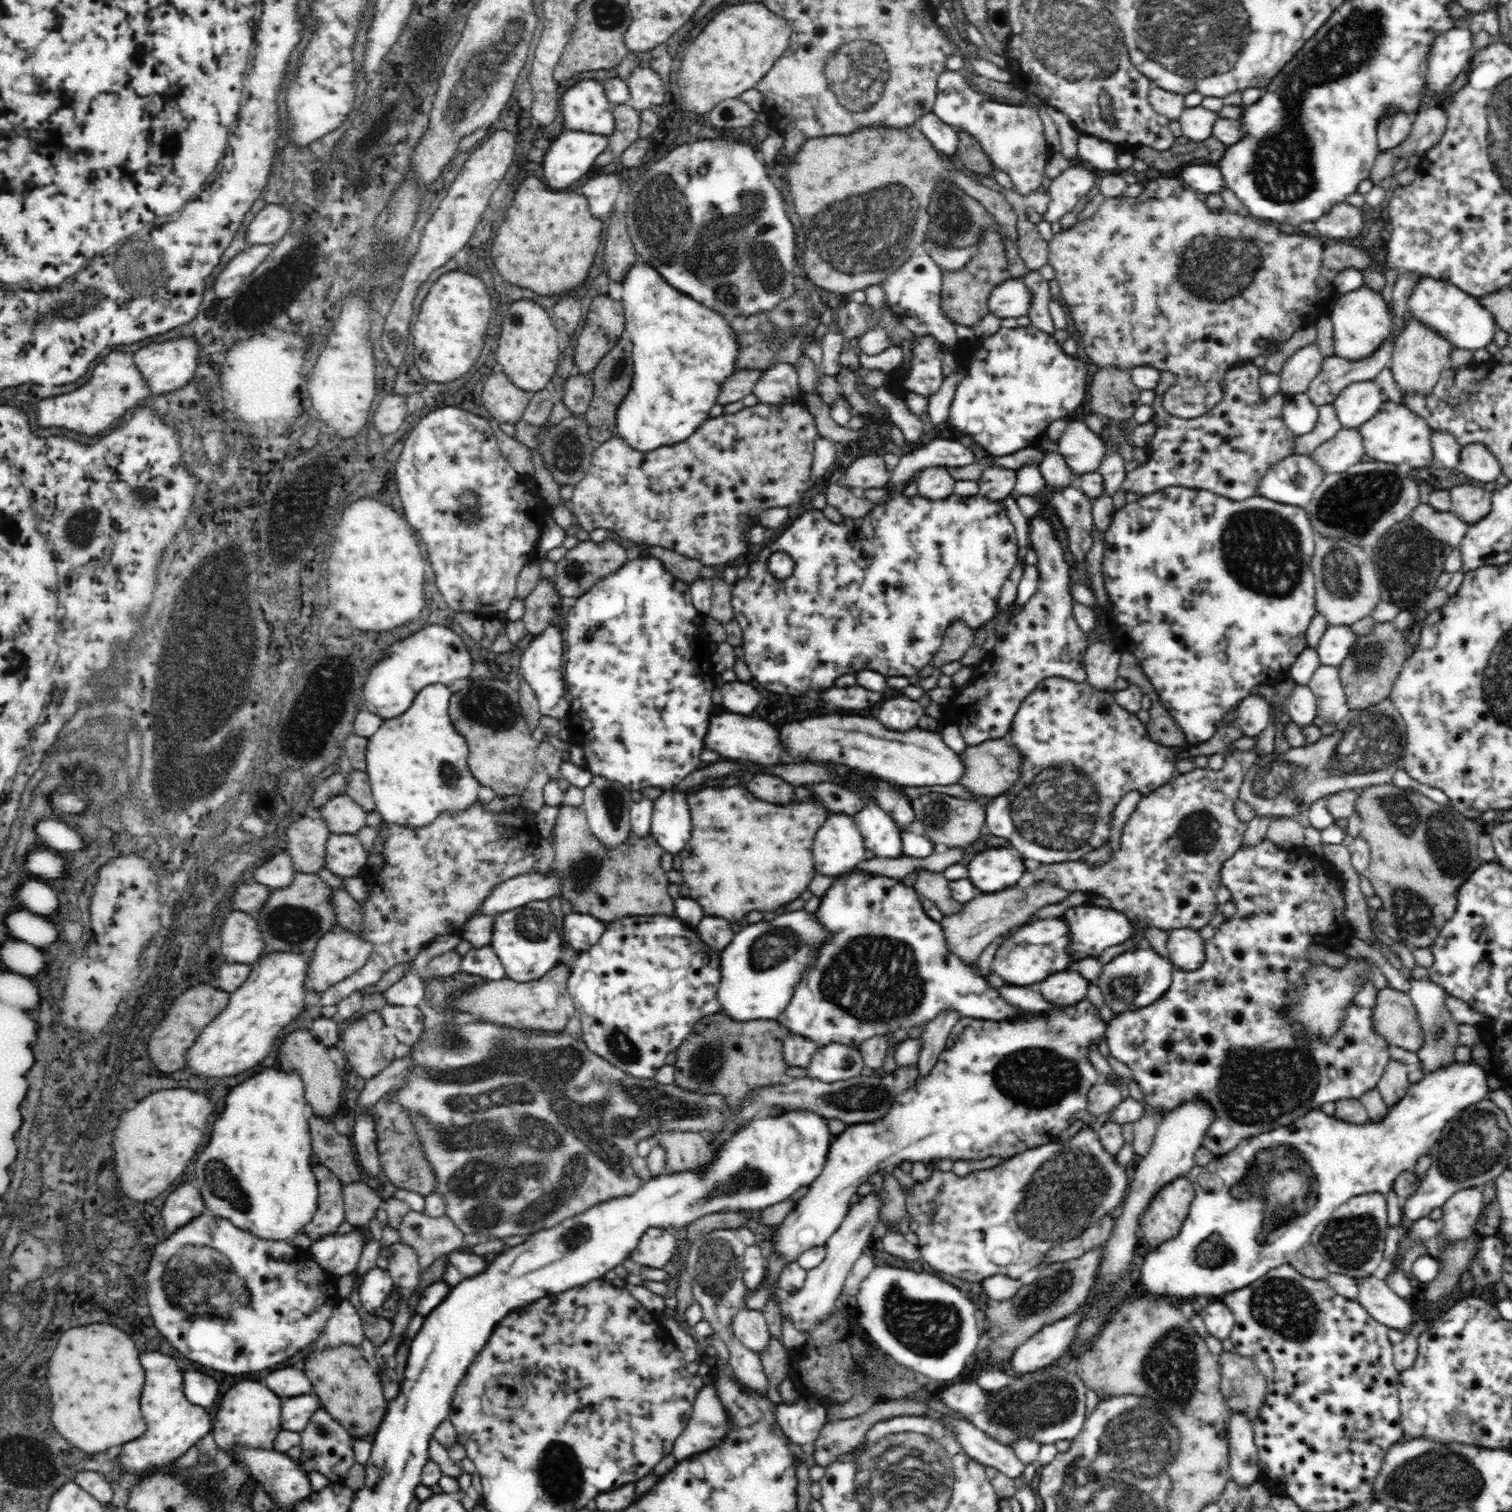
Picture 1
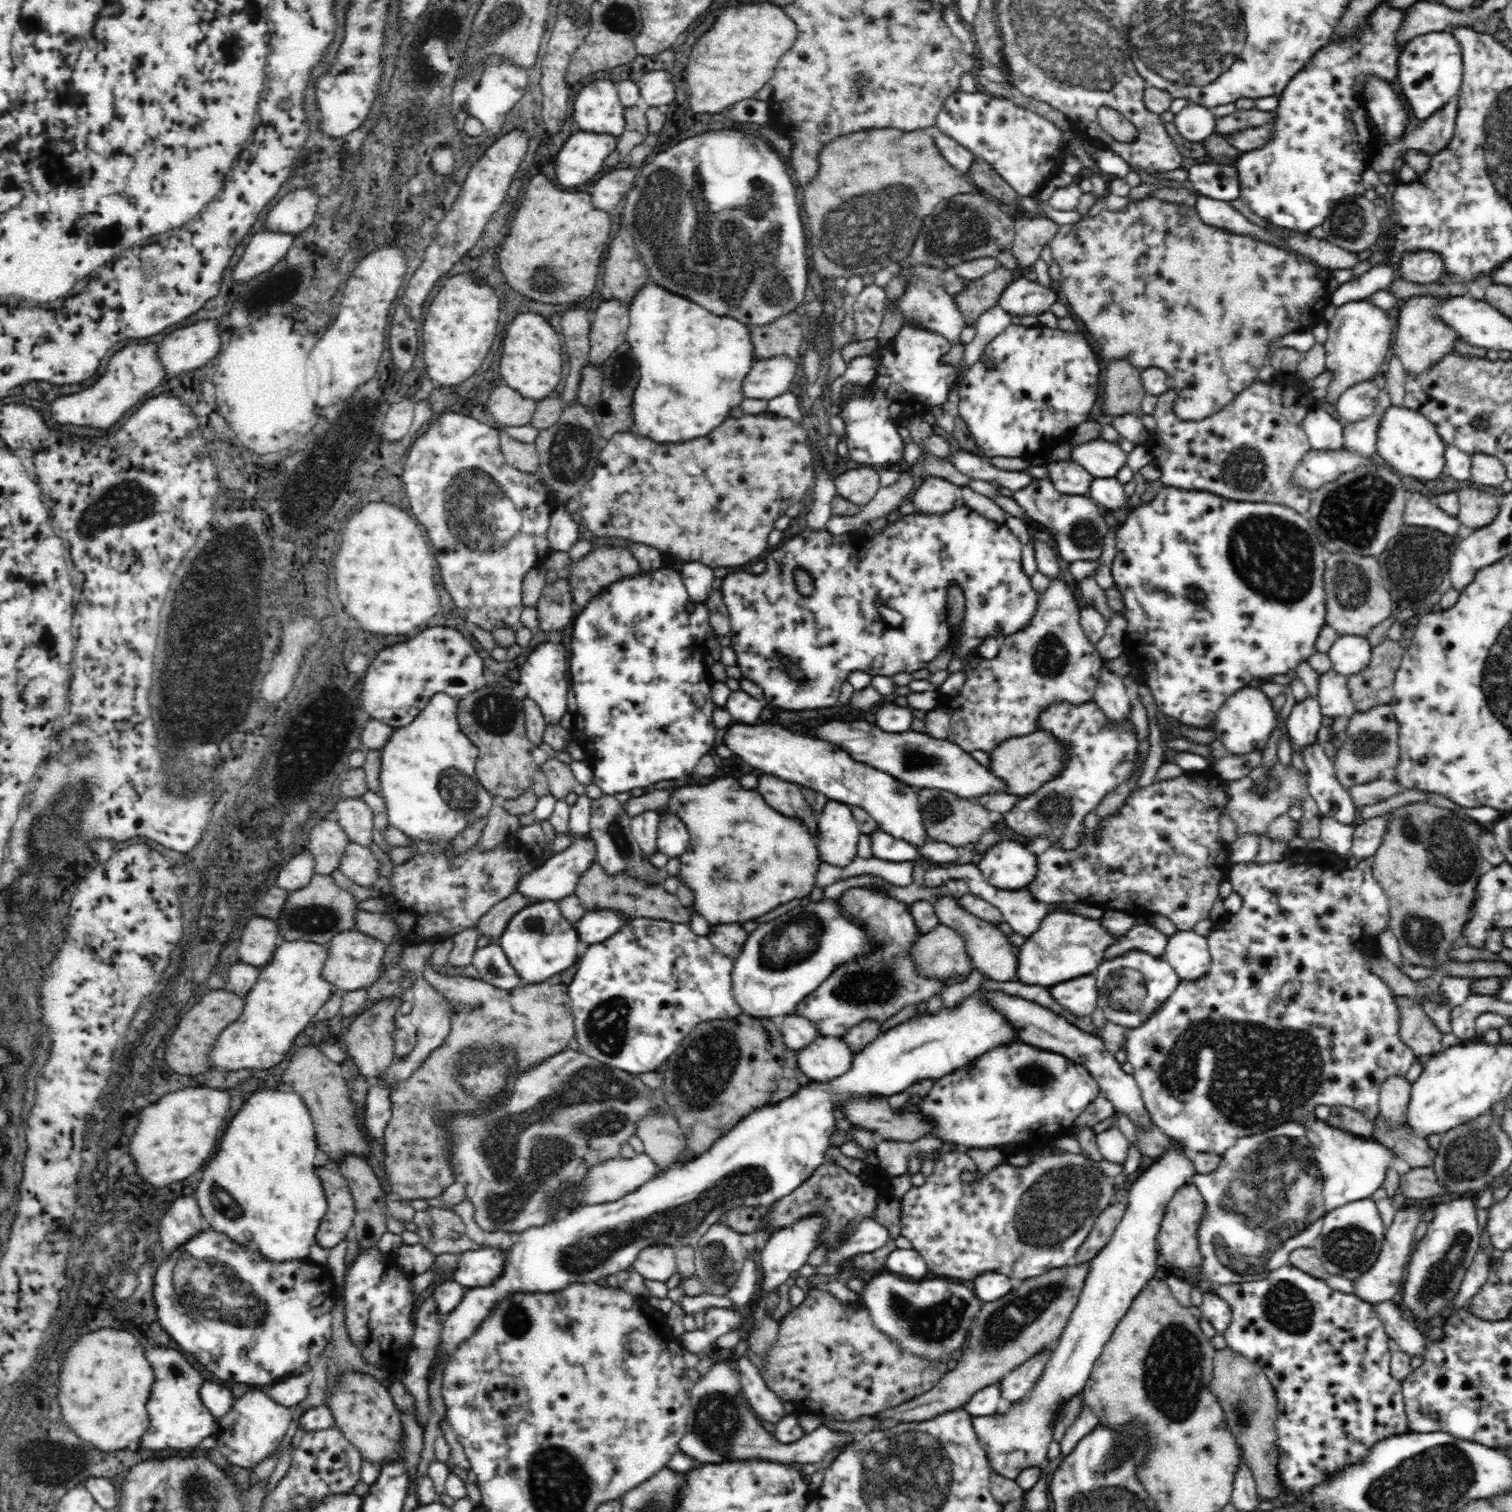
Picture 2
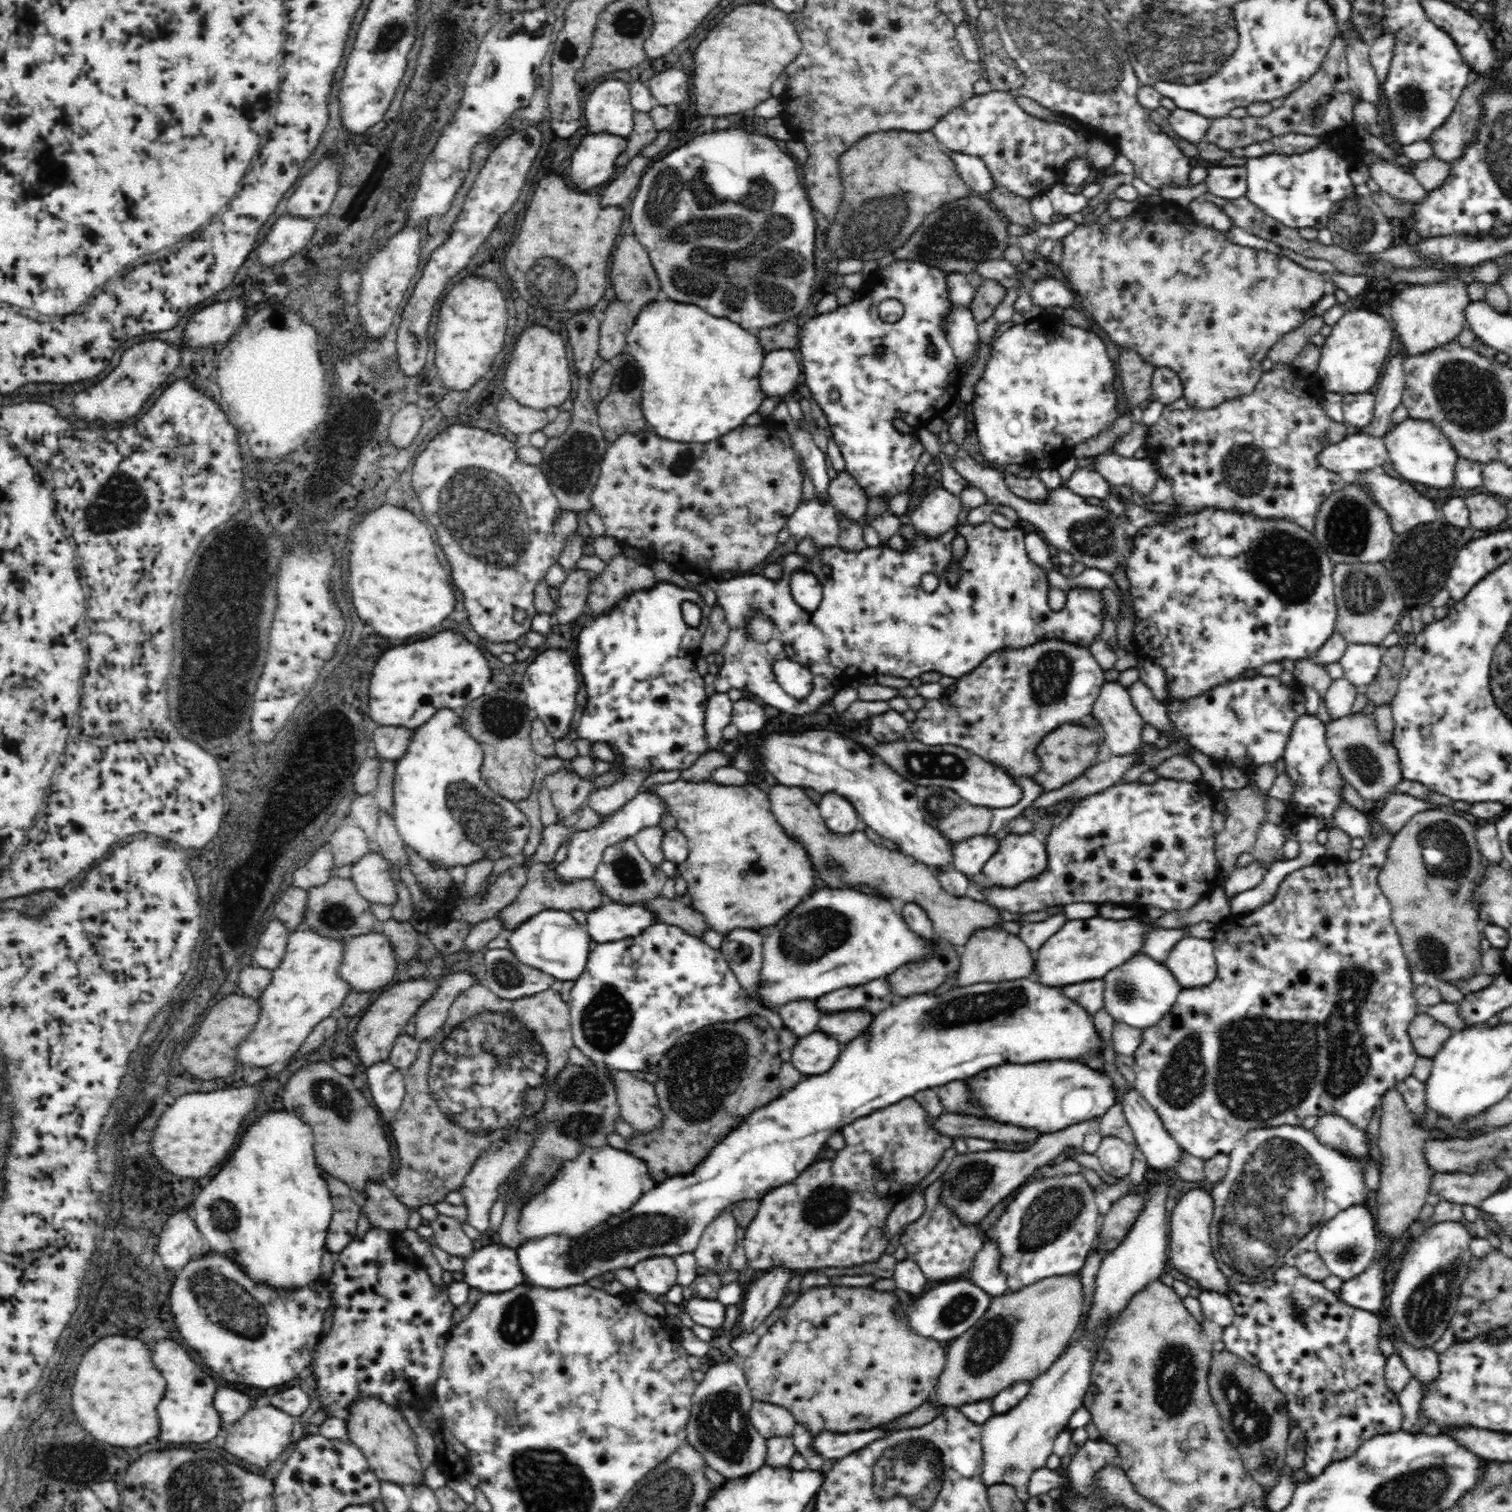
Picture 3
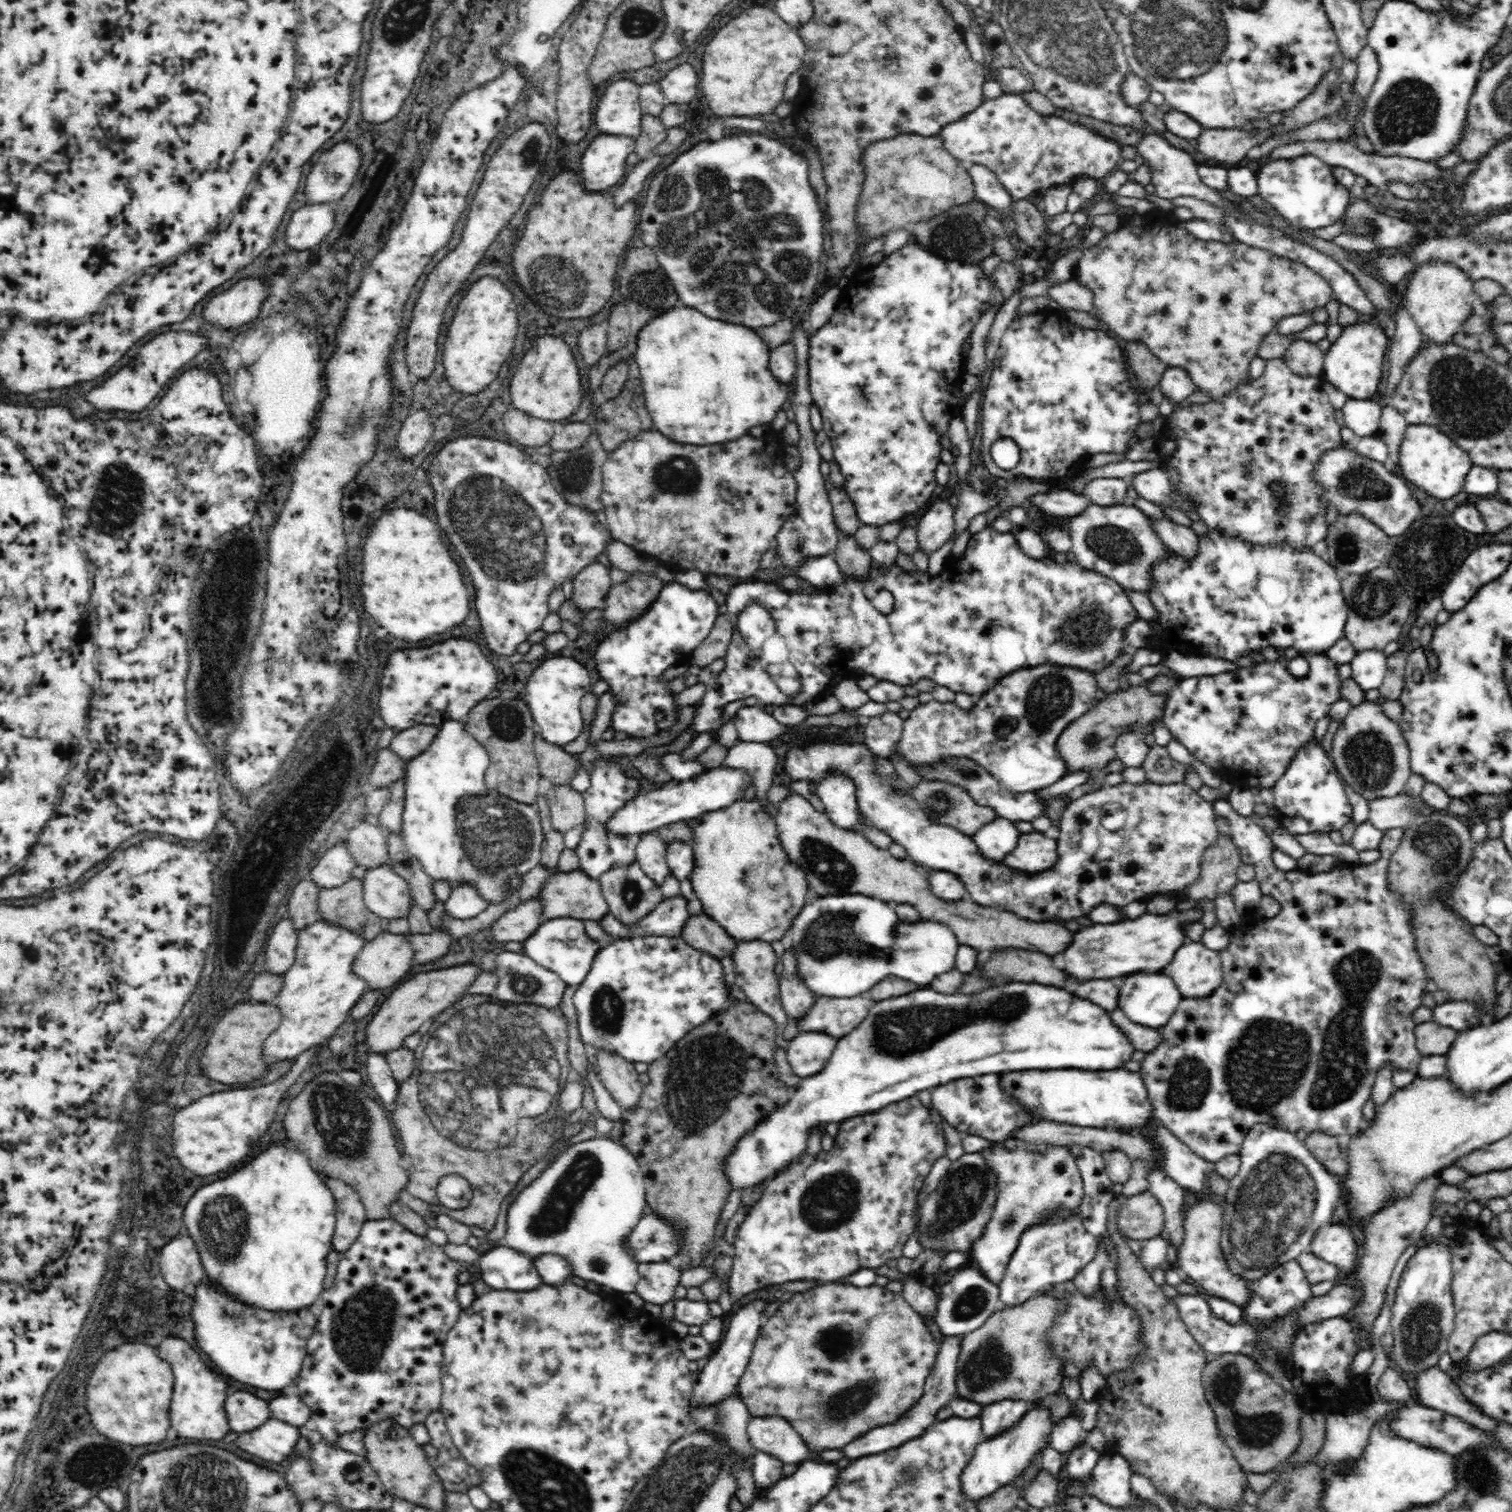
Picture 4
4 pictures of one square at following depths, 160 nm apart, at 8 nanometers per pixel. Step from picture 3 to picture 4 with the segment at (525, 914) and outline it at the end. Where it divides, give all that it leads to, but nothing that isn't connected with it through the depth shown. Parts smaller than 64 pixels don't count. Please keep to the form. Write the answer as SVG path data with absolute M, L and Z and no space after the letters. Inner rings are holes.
M582 870L556 873L544 886L539 898L543 902L543 916L546 920L568 917L601 922L609 912L609 904L601 891L600 881L588 877Z

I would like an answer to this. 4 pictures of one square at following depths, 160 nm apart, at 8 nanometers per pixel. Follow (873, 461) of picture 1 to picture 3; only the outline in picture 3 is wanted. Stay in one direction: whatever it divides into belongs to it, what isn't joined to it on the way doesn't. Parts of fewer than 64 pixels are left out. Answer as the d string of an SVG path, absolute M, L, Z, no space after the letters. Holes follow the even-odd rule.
M838 473L836 478L830 480L826 492L832 512L857 524L864 520L868 500L865 492L849 473Z

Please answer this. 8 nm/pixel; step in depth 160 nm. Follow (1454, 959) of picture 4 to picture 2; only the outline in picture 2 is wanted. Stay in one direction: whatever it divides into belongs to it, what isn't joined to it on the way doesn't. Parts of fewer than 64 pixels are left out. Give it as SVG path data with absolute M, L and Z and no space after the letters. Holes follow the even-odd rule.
M1414 803L1396 808L1383 836L1382 846L1374 854L1371 870L1389 900L1389 928L1397 938L1404 962L1412 966L1437 968L1454 961L1450 952L1455 949L1454 941L1469 920L1475 884L1486 868L1492 868L1482 859L1476 844L1482 828L1468 822L1463 815L1430 803Z

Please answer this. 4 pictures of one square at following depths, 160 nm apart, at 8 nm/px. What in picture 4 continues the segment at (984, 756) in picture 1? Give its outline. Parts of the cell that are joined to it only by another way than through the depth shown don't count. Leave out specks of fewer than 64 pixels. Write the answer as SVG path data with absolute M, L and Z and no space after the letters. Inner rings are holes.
M1149 681L1121 689L1108 694L1094 705L1082 717L1074 720L1058 738L1058 752L1065 761L1066 771L1099 769L1114 759L1116 740L1122 734L1138 732L1142 737L1153 734L1154 726L1163 722L1164 709L1169 692L1153 692L1149 688Z

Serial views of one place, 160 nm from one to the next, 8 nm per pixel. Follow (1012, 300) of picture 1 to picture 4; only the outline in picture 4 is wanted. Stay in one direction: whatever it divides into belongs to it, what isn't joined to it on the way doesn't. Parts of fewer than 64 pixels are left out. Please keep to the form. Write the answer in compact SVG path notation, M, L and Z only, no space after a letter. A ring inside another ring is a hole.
M1076 280L1054 285L1048 289L1047 293L1051 304L1061 312L1066 309L1090 314L1094 312L1094 293Z

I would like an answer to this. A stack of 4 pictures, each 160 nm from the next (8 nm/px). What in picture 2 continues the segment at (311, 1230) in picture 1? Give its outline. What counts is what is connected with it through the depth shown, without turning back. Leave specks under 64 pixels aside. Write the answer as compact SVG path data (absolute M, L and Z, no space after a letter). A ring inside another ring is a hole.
M324 1166L318 1167L316 1172L321 1178L328 1208L315 1239L318 1245L329 1250L351 1236L355 1203L349 1182L340 1172L333 1172Z

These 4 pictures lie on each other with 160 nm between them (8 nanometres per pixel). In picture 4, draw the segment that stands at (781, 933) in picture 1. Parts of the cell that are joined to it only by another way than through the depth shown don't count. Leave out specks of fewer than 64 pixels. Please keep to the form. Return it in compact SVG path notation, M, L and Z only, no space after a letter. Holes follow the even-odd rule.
M858 893L846 896L824 896L814 904L803 906L793 920L792 930L782 944L790 942L797 952L797 974L814 996L850 998L876 986L886 976L902 976L916 988L930 986L941 974L955 968L955 958L961 945L946 924L932 920L886 926L886 901ZM856 924L878 924L878 948L872 948L856 938Z

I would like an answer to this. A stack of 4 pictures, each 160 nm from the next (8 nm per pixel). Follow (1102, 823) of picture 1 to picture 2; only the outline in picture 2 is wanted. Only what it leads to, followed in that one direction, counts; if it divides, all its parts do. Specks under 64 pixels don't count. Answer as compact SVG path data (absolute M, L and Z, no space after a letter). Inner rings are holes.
M1094 700L1082 704L1050 704L1040 716L1039 728L1068 745L1069 763L1056 780L1042 786L1038 792L1021 797L1020 802L1004 814L1006 826L1028 838L1048 834L1056 846L1074 849L1082 832L1087 831L1087 817L1094 813L1100 800L1135 774L1137 736L1130 721L1121 725L1111 722Z

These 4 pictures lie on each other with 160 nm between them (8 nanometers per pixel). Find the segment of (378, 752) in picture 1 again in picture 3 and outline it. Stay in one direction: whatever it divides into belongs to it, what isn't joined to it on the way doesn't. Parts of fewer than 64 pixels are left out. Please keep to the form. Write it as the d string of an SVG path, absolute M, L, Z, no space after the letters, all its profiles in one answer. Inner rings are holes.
M442 707L432 720L419 726L411 736L410 746L395 761L393 776L394 800L392 817L397 831L406 847L410 847L430 863L438 863L438 869L452 869L455 866L468 868L482 859L494 864L500 858L524 857L530 823L519 810L515 801L493 792L481 777L483 751L479 742L463 728L459 712Z

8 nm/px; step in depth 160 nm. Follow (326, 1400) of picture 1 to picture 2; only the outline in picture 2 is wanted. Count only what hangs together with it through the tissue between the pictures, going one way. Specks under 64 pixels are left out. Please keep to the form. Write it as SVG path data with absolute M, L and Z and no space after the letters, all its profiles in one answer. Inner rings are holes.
M346 1372L340 1378L340 1384L336 1384L328 1396L328 1406L332 1410L336 1427L361 1451L363 1459L380 1466L397 1461L401 1451L401 1412L396 1408L388 1389L380 1386L373 1376Z

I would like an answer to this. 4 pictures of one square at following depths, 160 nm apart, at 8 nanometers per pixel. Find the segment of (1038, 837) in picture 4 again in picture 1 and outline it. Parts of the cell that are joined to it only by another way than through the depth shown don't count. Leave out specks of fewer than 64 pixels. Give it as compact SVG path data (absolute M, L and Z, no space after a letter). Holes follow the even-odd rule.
M992 847L986 852L980 854L971 854L969 858L974 858L972 862L967 862L968 870L970 870L970 880L979 891L984 893L995 893L1004 888L1014 886L1022 876L1024 876L1024 860L1018 860L1018 856L1014 856L1008 848Z

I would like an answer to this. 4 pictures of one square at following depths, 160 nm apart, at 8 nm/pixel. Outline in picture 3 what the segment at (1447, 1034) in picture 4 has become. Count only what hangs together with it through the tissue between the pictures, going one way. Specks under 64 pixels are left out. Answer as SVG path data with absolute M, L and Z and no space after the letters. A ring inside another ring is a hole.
M1417 1014L1412 1019L1408 1032L1419 1056L1428 1058L1436 1056L1453 1033L1451 1028L1426 1014Z

